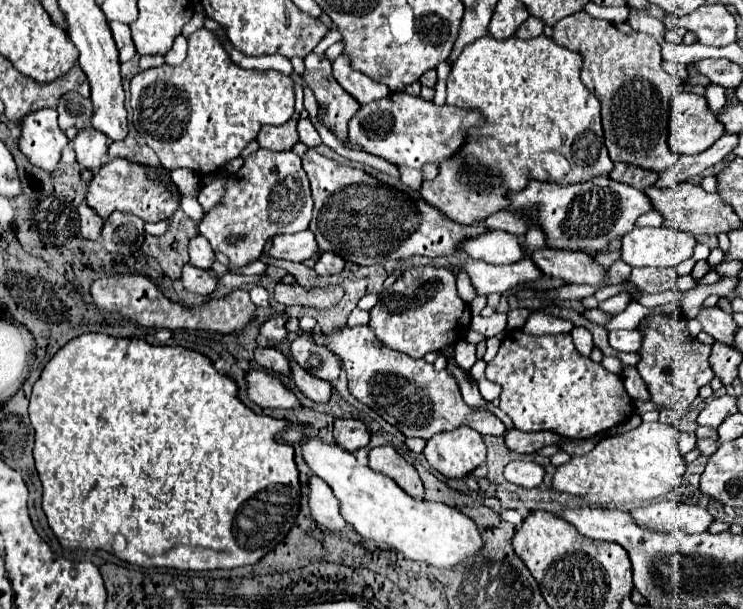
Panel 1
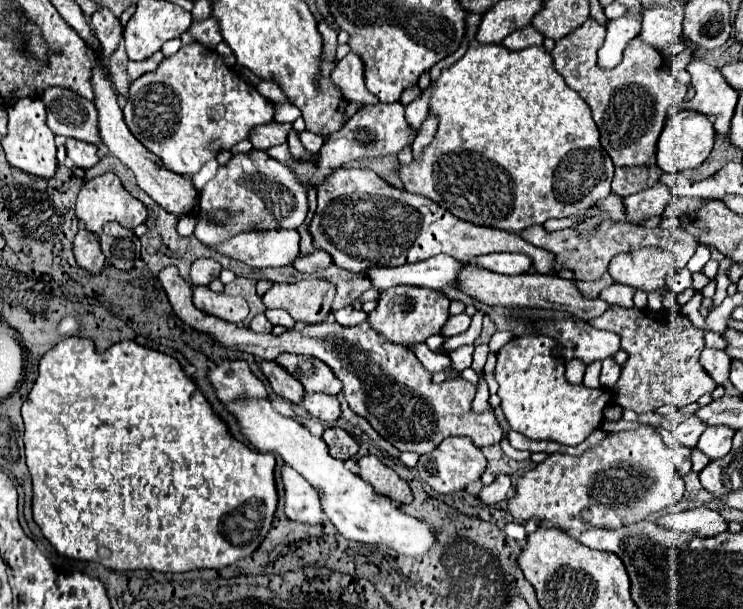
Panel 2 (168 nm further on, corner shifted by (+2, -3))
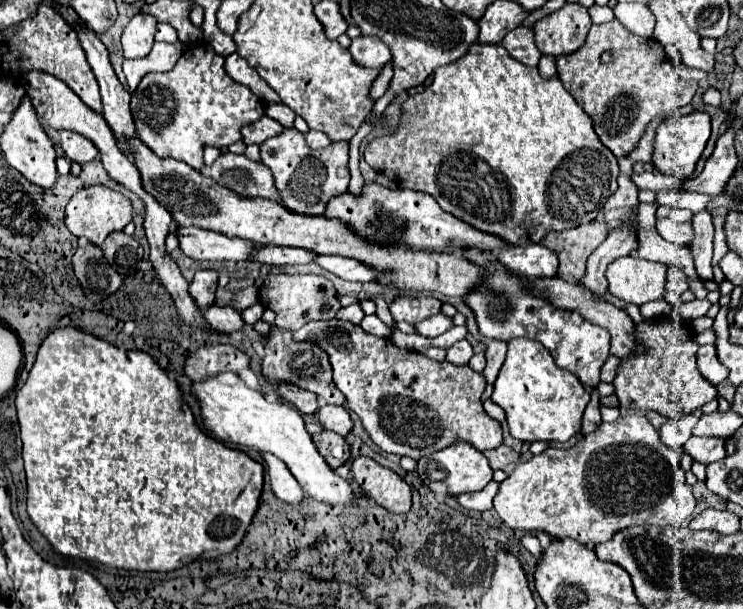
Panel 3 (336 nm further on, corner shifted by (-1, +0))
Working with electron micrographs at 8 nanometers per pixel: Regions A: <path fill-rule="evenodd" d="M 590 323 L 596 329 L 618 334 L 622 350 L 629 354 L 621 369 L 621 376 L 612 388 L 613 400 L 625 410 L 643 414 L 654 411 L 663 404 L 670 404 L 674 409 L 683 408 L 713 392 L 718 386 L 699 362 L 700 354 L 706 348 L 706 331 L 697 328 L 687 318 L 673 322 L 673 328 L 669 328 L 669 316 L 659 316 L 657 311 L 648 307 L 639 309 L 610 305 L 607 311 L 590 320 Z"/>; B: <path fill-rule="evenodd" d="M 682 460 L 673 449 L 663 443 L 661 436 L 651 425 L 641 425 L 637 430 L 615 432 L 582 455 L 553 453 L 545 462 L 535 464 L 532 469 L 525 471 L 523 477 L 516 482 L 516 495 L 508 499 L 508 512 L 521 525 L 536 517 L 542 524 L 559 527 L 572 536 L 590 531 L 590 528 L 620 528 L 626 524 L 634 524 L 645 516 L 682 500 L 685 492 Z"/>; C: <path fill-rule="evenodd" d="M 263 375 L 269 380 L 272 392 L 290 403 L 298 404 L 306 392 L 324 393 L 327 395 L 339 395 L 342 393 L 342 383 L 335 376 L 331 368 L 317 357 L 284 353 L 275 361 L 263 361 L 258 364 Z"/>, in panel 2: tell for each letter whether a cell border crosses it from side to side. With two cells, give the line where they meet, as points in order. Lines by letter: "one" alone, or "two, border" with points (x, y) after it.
A: one
B: one
C: two, border (275, 361), (282, 365), (299, 382), (305, 393)

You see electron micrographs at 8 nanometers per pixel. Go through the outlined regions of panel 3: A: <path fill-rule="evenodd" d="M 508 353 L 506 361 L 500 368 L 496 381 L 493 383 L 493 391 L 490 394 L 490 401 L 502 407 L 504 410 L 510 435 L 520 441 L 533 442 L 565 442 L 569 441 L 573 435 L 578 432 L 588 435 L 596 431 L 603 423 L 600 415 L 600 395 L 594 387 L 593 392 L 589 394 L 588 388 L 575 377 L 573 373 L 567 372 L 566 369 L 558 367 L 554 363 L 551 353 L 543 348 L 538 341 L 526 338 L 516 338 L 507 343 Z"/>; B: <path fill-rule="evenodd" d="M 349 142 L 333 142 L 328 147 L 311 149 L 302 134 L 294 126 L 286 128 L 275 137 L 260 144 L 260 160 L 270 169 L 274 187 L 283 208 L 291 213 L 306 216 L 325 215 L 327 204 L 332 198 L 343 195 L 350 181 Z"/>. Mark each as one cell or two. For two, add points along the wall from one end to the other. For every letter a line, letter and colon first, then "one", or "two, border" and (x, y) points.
A: two, border (589, 394), (589, 400), (581, 417), (580, 431)
B: one

